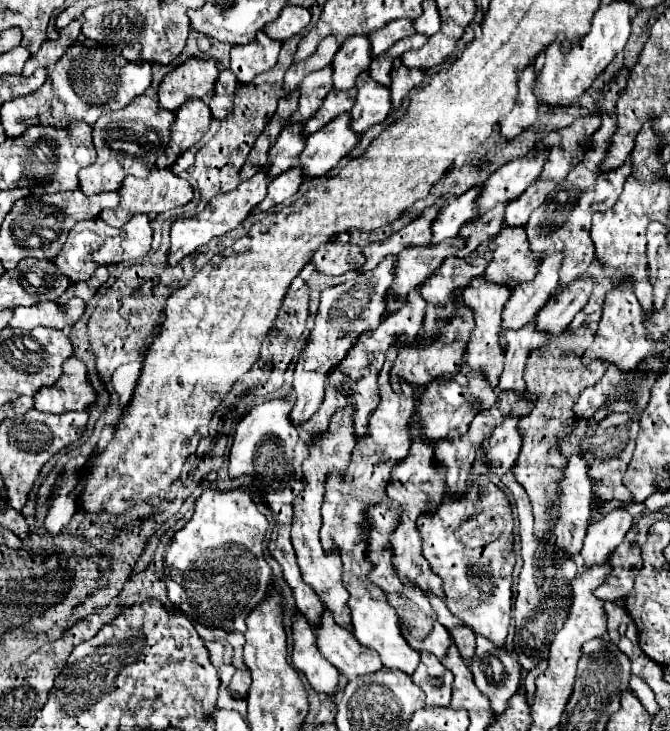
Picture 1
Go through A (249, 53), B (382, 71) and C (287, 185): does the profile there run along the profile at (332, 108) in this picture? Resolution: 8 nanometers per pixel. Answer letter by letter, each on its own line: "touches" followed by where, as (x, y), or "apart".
A: apart
B: apart
C: apart

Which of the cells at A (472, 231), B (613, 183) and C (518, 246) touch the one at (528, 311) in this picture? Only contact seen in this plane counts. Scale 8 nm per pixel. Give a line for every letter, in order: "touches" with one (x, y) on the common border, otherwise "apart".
A: apart
B: touches (559, 265)
C: touches (530, 280)

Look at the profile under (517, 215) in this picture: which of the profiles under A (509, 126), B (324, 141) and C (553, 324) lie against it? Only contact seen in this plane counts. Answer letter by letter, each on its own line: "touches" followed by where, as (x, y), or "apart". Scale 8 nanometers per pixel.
A: apart
B: apart
C: apart

